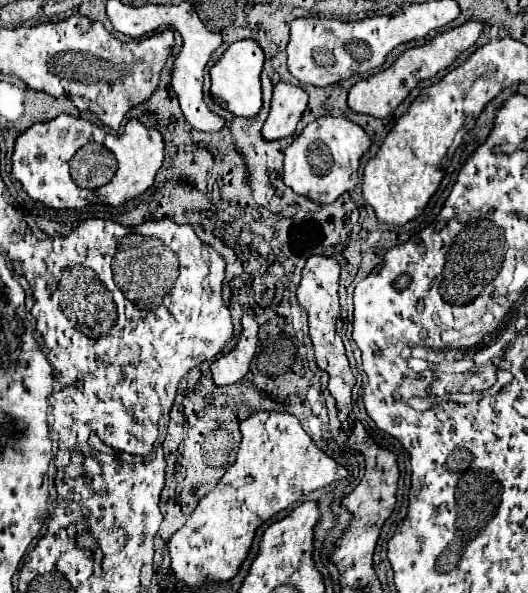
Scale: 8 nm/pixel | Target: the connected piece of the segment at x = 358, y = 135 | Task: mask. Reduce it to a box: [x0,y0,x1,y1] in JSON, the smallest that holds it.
[284,116,370,204]

